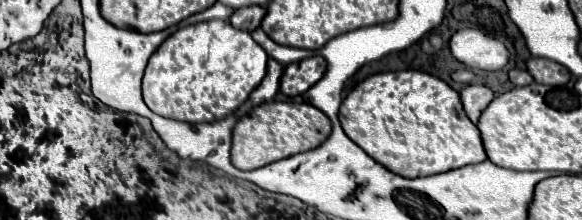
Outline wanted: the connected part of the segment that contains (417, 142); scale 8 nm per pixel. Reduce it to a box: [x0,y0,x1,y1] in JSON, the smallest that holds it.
[339,70,487,178]

